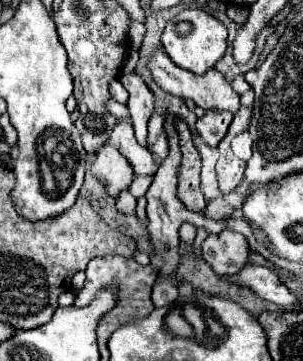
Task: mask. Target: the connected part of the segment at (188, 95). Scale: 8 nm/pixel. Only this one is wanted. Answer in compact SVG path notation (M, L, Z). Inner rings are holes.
M161 49L157 53L153 53L151 59L151 73L155 77L155 81L169 93L183 97L183 99L193 99L201 109L213 109L213 111L229 111L229 113L237 113L239 111L239 93L233 91L231 83L223 77L223 73L219 73L217 69L207 71L205 75L193 75L191 71L185 71L181 67L175 67L173 61L167 57L167 53Z

